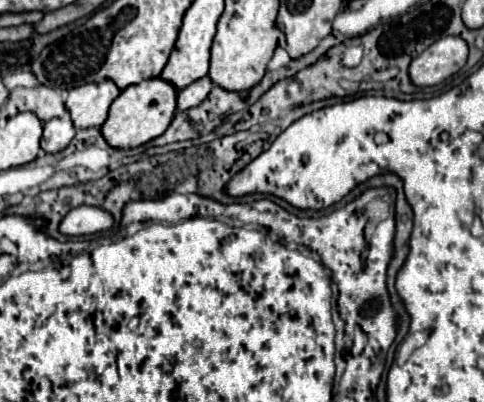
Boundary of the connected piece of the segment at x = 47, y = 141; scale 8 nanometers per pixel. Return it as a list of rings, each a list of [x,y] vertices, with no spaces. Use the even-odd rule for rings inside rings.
[[[60,117],[44,123],[44,133],[40,139],[40,147],[46,153],[58,153],[68,147],[68,143],[74,139],[76,129],[70,121],[70,117]]]

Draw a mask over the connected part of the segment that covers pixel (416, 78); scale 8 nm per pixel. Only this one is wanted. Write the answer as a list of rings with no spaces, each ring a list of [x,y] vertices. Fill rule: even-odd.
[[[442,37],[410,63],[410,81],[416,87],[438,85],[458,73],[468,59],[468,45],[460,37]]]

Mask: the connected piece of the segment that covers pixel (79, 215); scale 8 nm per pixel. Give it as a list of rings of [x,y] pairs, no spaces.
[[[80,205],[70,209],[60,225],[58,231],[62,235],[70,235],[70,237],[78,237],[78,235],[92,235],[98,231],[106,231],[114,225],[114,217],[100,209],[100,207],[92,207],[92,205]]]

